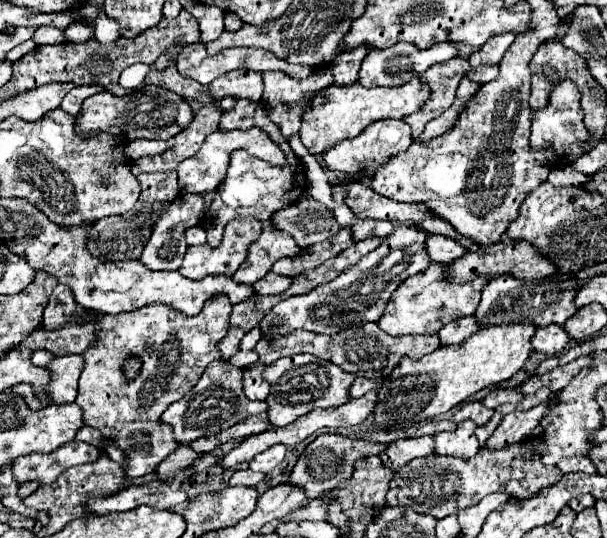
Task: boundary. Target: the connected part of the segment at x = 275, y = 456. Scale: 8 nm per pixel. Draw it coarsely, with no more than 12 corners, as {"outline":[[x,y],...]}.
{"outline":[[284,446],[252,458],[250,470],[266,474],[284,460]]}

